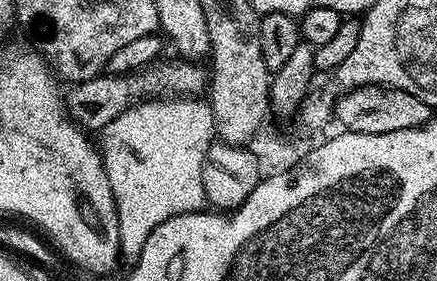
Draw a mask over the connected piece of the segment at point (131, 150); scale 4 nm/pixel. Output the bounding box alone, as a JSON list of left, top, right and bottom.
[99,96,215,260]

